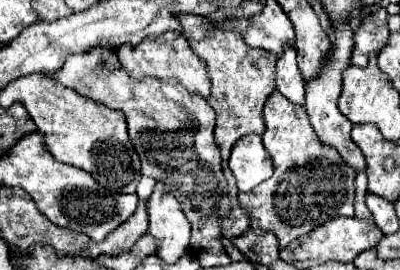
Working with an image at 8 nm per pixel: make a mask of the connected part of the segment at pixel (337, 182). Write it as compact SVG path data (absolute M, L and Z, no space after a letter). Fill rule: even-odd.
M273 91L265 101L263 117L267 127L263 145L273 159L275 173L253 191L239 193L241 207L249 211L253 227L257 223L259 229L275 233L279 245L287 247L329 219L353 217L355 169L347 167L333 147L319 143L305 109L289 103L279 91Z

